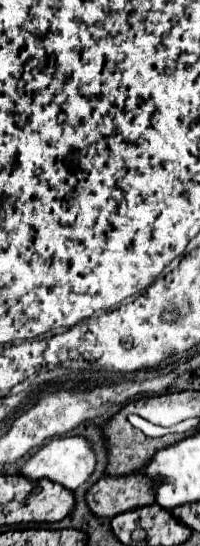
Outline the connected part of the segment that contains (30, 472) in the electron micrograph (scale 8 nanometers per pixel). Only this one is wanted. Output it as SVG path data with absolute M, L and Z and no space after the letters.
M66 436L66 438L54 438L48 444L44 444L38 452L34 452L24 462L24 466L20 466L18 474L36 482L42 478L50 478L52 482L64 486L66 490L76 490L80 484L88 480L88 476L94 472L94 466L96 466L96 458L90 444L80 436Z

